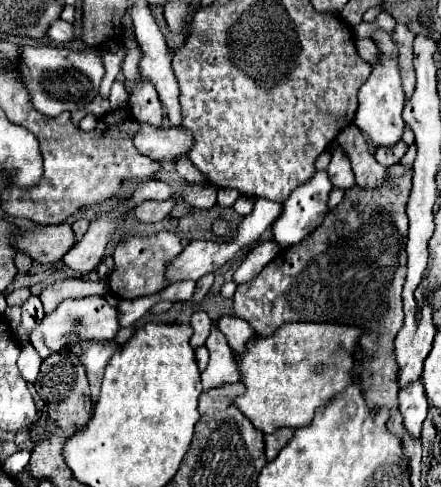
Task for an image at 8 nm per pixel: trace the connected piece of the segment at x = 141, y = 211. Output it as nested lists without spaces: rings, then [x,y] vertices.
[[[169,199],[169,201],[147,201],[135,209],[135,219],[139,223],[159,223],[169,215],[171,209],[173,209],[173,199]]]

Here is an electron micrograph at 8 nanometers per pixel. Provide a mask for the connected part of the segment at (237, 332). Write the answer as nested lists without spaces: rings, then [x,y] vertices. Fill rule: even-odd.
[[[233,315],[221,317],[221,333],[227,337],[231,351],[237,355],[243,355],[247,351],[247,343],[255,339],[255,331],[251,329],[251,325]]]

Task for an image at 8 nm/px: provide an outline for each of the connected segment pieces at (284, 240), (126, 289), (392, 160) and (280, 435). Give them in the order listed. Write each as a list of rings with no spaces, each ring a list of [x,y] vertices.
[[[317,171],[309,183],[297,187],[289,195],[289,199],[283,203],[283,215],[273,225],[273,241],[277,243],[279,249],[289,249],[293,245],[299,245],[309,233],[313,233],[321,225],[323,217],[327,215],[327,197],[331,189],[333,187],[329,183],[327,171]]]
[[[157,233],[151,237],[127,237],[113,253],[115,259],[115,269],[109,275],[109,285],[111,293],[117,295],[119,299],[139,299],[139,297],[149,297],[165,291],[169,287],[165,271],[167,265],[183,251],[179,237],[173,233]]]
[[[401,141],[395,147],[379,147],[375,151],[375,159],[385,167],[393,167],[393,165],[397,165],[401,161],[401,157],[405,153],[407,153],[407,145]]]
[[[283,427],[283,429],[277,429],[271,435],[265,435],[265,453],[267,453],[269,461],[279,455],[279,451],[289,443],[289,439],[293,437],[293,433],[295,431],[291,427]]]

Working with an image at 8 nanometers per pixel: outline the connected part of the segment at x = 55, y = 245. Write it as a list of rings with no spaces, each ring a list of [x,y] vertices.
[[[69,223],[45,225],[37,229],[27,229],[15,241],[19,251],[25,251],[39,263],[55,263],[75,245],[75,233]]]

